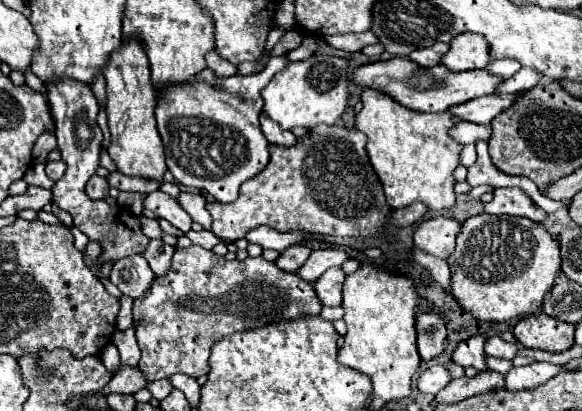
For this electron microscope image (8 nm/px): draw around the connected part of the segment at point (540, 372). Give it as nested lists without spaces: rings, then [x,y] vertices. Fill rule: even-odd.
[[[534,362],[528,366],[512,368],[506,374],[506,388],[508,390],[532,390],[546,384],[550,378],[566,370],[564,366],[550,364],[550,362]]]

